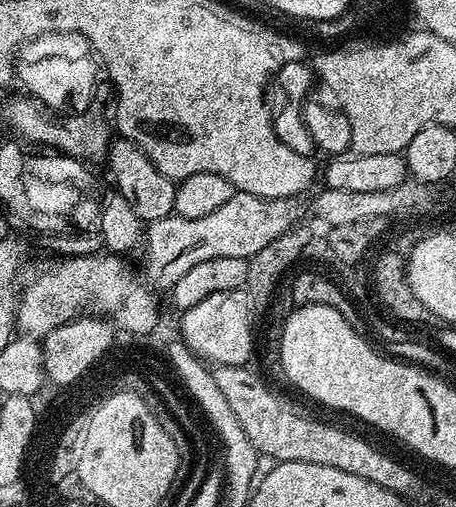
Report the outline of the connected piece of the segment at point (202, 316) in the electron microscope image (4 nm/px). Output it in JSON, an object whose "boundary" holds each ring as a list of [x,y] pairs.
{"boundary":[[[246,289],[213,292],[213,296],[205,296],[205,300],[178,315],[181,340],[204,363],[247,366],[255,350],[255,313],[256,307]]]}

